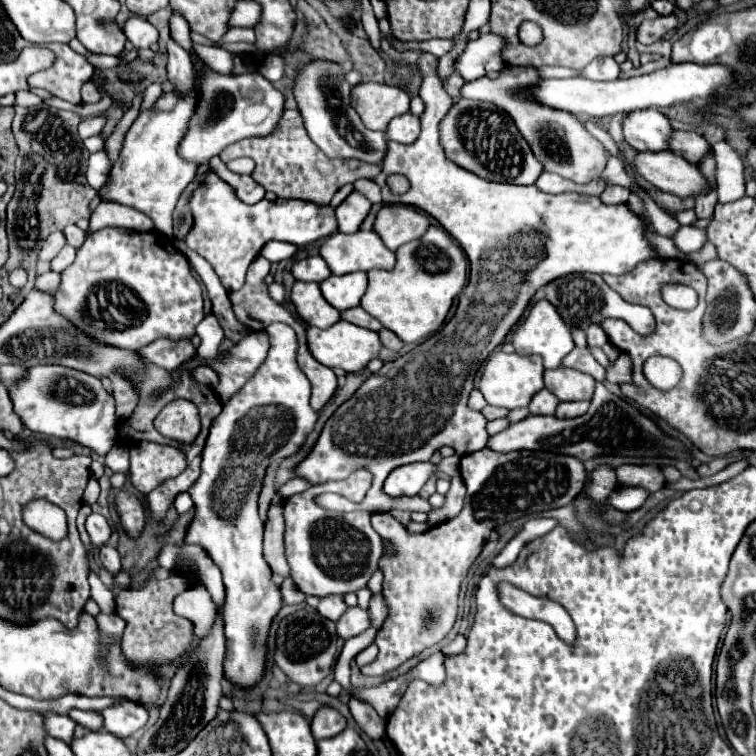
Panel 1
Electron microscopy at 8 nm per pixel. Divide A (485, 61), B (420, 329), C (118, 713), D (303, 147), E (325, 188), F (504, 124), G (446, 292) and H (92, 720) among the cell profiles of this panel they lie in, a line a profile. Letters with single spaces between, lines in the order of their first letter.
A
B G
C
D E
F
H

